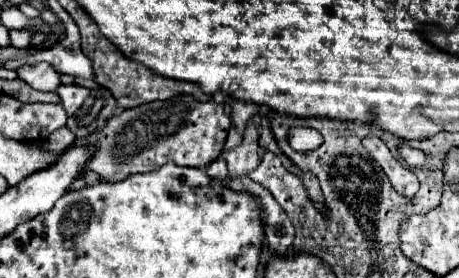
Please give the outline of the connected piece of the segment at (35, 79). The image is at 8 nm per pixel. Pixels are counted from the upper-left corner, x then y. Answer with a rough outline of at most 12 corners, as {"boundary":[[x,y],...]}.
{"boundary":[[46,63],[24,65],[16,73],[38,91],[54,91],[60,75]]}

